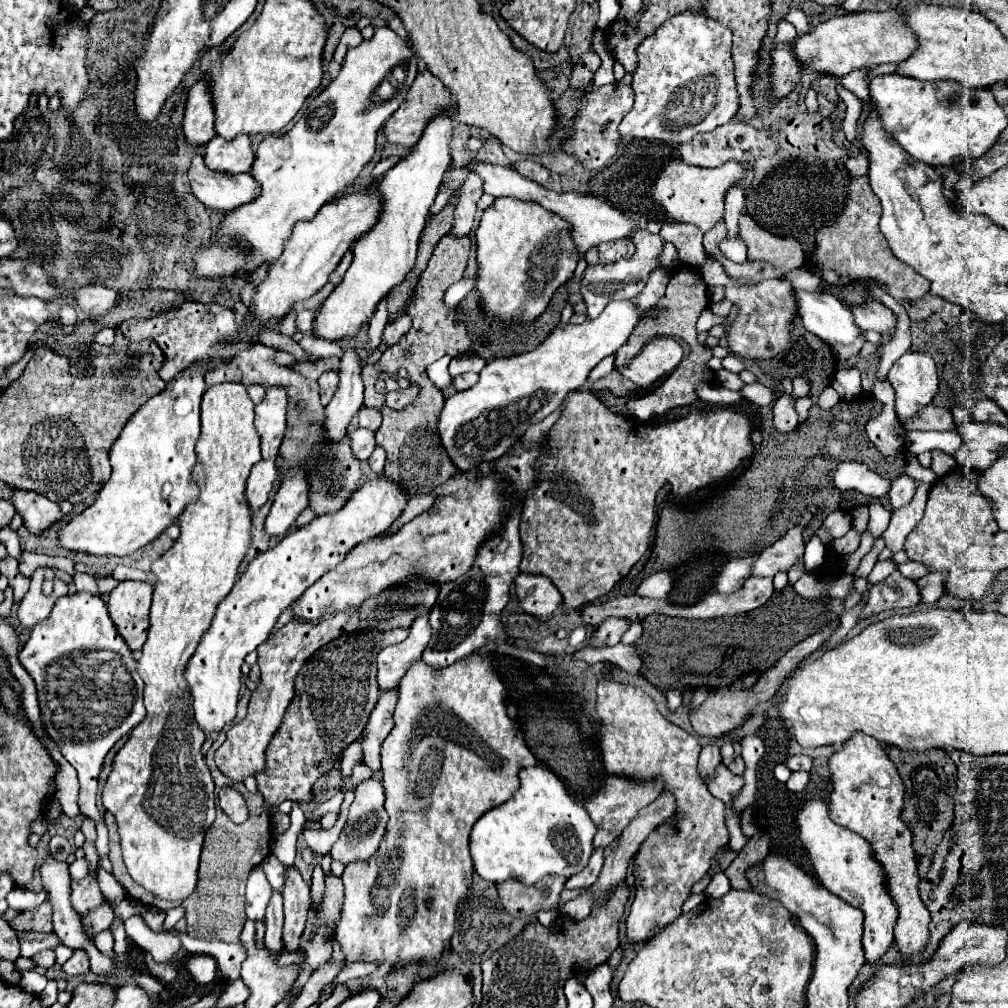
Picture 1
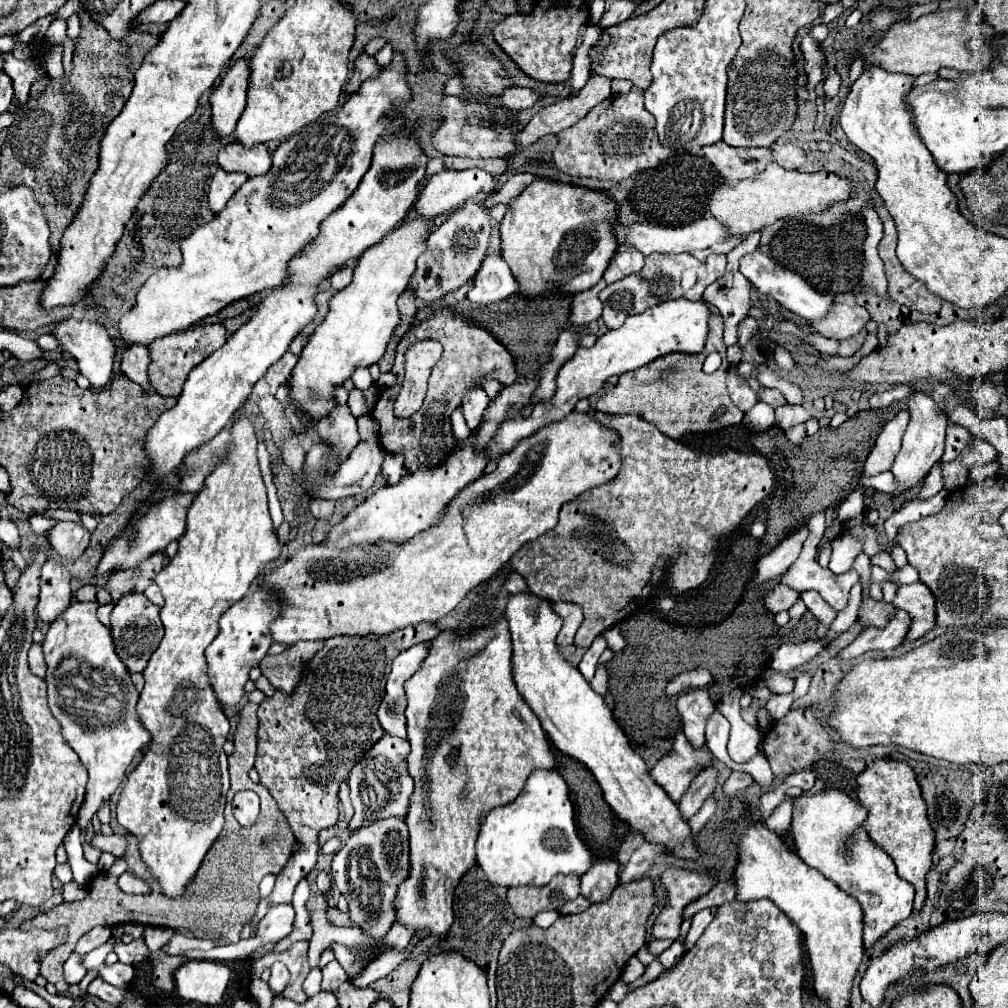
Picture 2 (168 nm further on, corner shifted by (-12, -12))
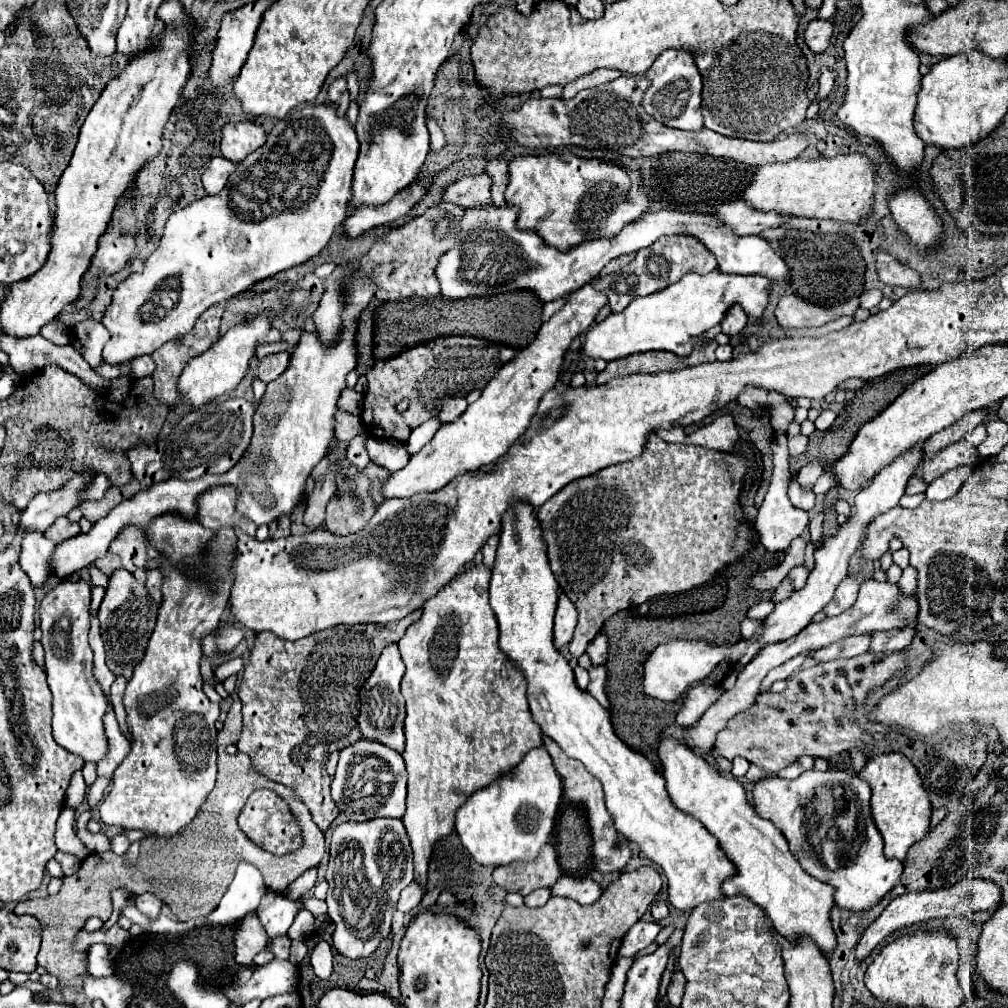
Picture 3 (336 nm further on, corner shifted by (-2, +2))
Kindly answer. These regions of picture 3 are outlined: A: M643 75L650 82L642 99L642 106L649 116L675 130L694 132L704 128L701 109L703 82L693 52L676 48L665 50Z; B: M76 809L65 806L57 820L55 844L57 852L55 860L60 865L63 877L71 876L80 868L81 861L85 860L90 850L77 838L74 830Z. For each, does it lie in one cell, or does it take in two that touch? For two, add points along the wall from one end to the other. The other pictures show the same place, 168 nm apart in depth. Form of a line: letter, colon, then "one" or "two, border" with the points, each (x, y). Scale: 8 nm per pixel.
A: one
B: two, border (57, 851), (64, 851), (81, 860)

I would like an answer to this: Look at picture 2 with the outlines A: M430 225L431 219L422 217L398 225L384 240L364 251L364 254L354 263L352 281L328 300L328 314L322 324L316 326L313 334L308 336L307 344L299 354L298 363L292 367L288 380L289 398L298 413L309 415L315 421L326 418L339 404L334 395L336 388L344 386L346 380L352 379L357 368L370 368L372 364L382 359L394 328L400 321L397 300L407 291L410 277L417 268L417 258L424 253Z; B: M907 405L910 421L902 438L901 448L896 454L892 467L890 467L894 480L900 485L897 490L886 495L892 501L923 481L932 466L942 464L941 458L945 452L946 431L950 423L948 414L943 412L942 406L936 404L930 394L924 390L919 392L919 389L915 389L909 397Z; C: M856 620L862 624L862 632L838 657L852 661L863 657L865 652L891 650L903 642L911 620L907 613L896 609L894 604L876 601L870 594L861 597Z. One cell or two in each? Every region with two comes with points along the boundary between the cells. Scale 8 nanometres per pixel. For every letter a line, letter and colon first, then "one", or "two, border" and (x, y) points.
A: one
B: one
C: two, border (896, 609), (894, 615), (883, 628), (863, 629)

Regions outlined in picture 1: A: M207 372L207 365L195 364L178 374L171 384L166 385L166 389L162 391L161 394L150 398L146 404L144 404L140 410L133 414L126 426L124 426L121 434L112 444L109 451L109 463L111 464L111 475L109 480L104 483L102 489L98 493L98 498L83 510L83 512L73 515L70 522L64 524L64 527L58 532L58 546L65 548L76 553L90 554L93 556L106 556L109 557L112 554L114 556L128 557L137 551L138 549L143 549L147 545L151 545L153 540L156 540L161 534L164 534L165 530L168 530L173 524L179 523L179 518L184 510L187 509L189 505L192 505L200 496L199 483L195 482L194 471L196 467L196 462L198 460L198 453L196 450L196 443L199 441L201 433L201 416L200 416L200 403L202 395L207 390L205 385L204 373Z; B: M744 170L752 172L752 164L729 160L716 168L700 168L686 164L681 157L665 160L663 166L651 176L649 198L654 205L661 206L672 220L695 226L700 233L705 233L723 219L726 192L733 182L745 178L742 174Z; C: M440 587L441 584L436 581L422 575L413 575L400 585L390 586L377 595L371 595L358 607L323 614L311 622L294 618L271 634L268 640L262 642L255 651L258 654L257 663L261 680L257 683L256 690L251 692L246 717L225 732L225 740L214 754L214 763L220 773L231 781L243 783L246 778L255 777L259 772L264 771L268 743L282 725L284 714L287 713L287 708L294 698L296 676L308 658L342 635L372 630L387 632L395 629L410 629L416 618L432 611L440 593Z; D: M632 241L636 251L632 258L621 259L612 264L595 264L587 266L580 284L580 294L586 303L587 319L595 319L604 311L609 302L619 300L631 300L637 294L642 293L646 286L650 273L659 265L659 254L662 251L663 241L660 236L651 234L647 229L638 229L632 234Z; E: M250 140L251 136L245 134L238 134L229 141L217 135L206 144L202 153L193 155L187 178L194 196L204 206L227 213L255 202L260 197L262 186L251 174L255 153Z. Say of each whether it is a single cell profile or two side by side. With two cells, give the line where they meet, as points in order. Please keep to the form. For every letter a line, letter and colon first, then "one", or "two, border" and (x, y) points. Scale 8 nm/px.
A: one
B: one
C: one
D: one
E: two, border (202, 153), (204, 162), (215, 171), (228, 171), (232, 173), (247, 171), (250, 173)

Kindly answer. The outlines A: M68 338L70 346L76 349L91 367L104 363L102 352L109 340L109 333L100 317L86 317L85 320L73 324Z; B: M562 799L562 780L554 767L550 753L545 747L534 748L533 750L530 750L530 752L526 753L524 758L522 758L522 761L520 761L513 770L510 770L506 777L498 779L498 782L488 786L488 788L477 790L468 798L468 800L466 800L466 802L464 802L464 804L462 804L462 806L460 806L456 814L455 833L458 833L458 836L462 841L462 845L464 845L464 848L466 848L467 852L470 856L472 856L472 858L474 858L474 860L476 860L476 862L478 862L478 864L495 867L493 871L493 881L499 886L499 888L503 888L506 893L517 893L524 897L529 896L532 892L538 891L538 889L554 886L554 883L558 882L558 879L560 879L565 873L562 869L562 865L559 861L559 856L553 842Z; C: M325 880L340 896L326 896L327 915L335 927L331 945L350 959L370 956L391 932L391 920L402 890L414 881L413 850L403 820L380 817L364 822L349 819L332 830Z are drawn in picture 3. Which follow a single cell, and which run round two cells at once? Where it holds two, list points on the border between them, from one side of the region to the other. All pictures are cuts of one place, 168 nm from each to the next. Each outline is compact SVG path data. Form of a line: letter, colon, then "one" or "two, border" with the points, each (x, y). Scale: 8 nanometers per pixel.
A: one
B: two, border (552, 842), (549, 842), (535, 859), (525, 862), (514, 861), (495, 867)
C: one

